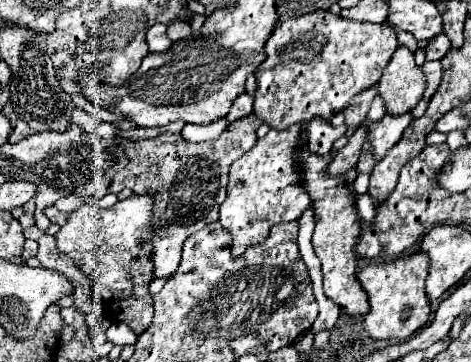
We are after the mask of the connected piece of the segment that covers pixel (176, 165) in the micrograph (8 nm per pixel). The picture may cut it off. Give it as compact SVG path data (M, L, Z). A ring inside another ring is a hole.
M248 115L242 117L234 123L230 123L226 127L226 131L214 139L214 141L202 141L202 143L188 143L182 139L180 133L164 133L158 135L154 139L146 139L146 141L130 141L130 139L118 139L118 143L124 149L124 155L130 159L128 167L118 171L112 185L110 185L110 193L116 193L118 187L130 187L134 193L142 195L142 193L152 193L152 199L156 199L154 203L154 227L156 227L156 241L152 241L154 245L154 277L170 277L178 265L180 265L180 257L182 257L182 245L188 239L188 235L200 231L206 221L218 221L218 207L220 203L226 199L226 187L228 187L228 167L232 165L232 161L240 159L246 151L250 151L256 143L256 131L262 125L262 121L256 115Z

